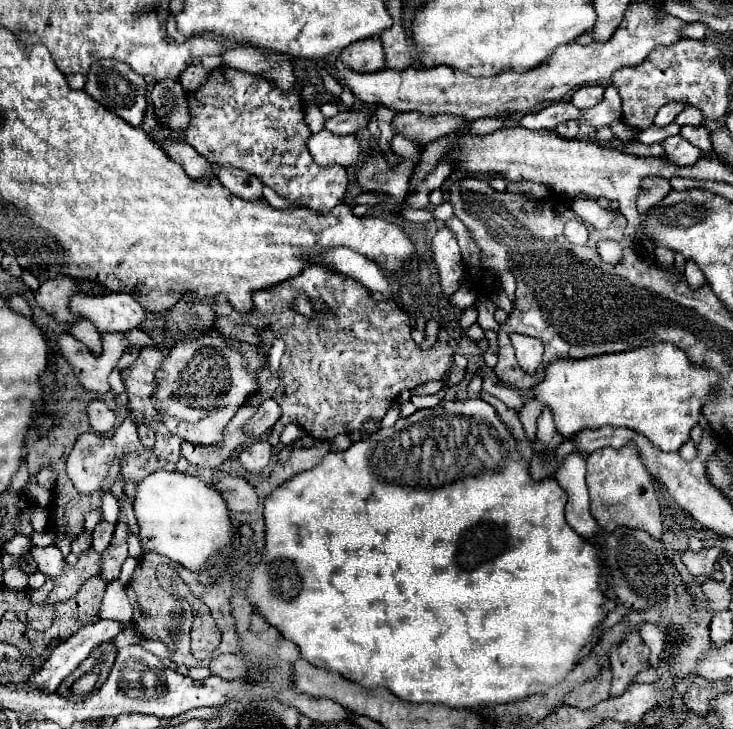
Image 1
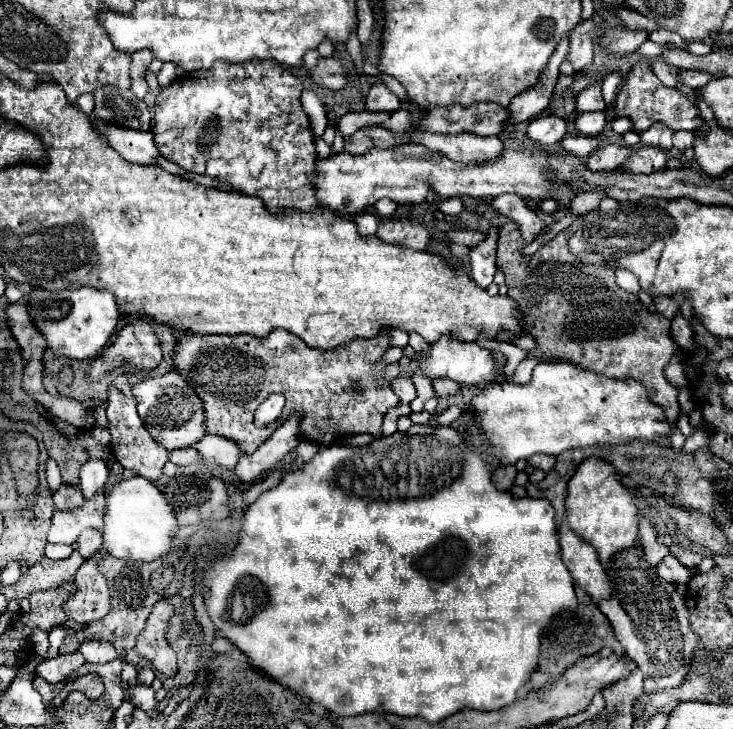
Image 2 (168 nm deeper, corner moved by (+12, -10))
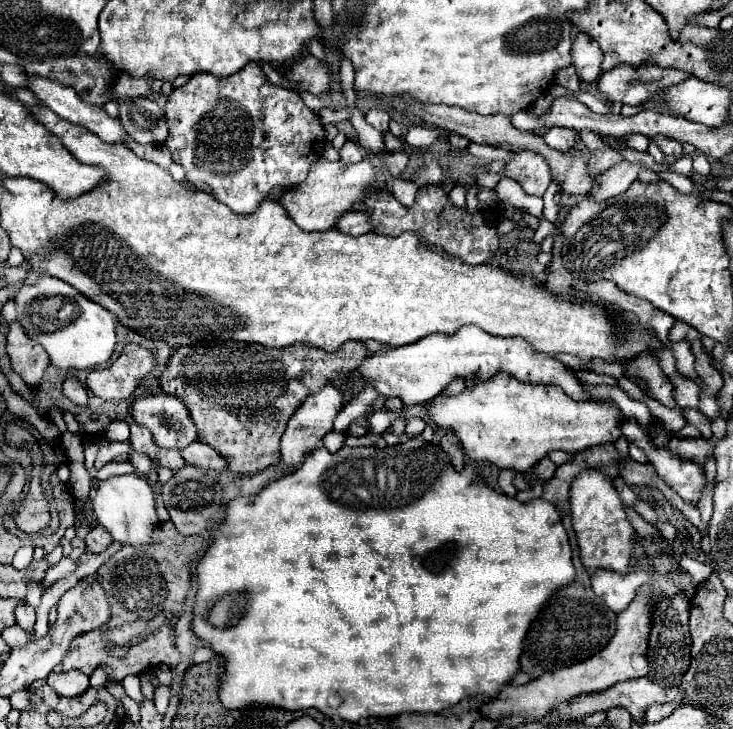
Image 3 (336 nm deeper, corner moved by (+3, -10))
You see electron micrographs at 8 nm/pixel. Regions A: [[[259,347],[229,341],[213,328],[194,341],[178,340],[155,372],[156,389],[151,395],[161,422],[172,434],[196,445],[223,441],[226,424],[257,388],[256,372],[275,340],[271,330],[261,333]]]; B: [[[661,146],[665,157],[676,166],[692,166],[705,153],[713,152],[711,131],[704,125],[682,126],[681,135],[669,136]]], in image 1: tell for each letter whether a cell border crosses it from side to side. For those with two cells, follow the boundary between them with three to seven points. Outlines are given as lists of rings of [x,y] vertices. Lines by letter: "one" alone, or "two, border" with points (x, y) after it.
A: one
B: two, border (680, 135), (696, 145), (704, 153)

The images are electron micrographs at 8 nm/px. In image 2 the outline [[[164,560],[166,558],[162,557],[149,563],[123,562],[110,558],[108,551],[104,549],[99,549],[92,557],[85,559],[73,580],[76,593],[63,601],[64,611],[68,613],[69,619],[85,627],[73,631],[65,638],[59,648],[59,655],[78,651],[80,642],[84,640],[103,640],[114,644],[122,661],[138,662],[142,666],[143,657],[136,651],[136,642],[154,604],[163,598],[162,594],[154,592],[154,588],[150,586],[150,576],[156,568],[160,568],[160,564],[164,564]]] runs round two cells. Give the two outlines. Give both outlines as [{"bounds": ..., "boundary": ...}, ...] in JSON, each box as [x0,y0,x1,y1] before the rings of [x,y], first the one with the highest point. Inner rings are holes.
[{"bounds":[63,549,111,625],"boundary":[[[99,549],[94,555],[85,559],[84,564],[76,571],[73,582],[76,585],[76,593],[73,593],[67,600],[63,601],[64,611],[68,613],[69,619],[72,619],[78,625],[87,625],[98,621],[111,609],[111,589],[106,581],[104,574],[99,571],[99,562],[104,557],[110,556],[108,551]]]},{"bounds":[59,557,166,666],"boundary":[[[104,557],[99,562],[99,571],[104,574],[106,581],[111,589],[111,609],[106,616],[98,621],[91,622],[78,631],[73,631],[59,648],[59,655],[78,651],[80,642],[84,640],[103,640],[112,642],[118,650],[119,658],[122,661],[138,662],[142,666],[142,655],[136,651],[136,642],[138,635],[145,628],[148,616],[151,614],[154,604],[162,600],[162,594],[154,592],[150,586],[150,576],[160,564],[164,564],[166,558],[159,558],[156,561],[145,563],[136,561],[119,561],[119,559]]]}]

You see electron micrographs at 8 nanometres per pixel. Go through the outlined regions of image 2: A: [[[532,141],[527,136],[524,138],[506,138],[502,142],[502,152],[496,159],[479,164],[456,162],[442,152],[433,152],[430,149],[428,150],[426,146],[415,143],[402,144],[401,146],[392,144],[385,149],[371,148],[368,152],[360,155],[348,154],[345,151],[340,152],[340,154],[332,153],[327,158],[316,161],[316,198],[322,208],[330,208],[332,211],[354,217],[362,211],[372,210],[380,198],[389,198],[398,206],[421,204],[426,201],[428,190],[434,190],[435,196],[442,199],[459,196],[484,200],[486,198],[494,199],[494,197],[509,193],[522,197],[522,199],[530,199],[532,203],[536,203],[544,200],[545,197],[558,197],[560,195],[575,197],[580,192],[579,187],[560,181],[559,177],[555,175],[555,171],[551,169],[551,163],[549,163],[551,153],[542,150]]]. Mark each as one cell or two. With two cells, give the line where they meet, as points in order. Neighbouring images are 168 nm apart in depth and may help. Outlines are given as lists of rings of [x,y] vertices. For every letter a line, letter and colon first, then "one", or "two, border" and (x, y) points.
A: one

